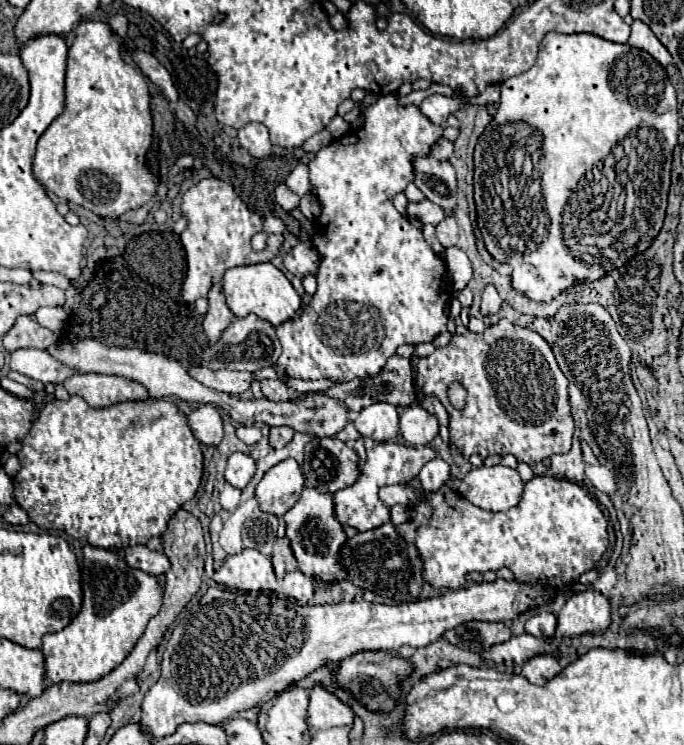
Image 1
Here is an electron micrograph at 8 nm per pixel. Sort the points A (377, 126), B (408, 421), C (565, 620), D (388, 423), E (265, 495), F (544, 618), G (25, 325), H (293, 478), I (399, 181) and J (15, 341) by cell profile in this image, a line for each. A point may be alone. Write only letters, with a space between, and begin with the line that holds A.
A I
B
C
D
E H
F
G J

